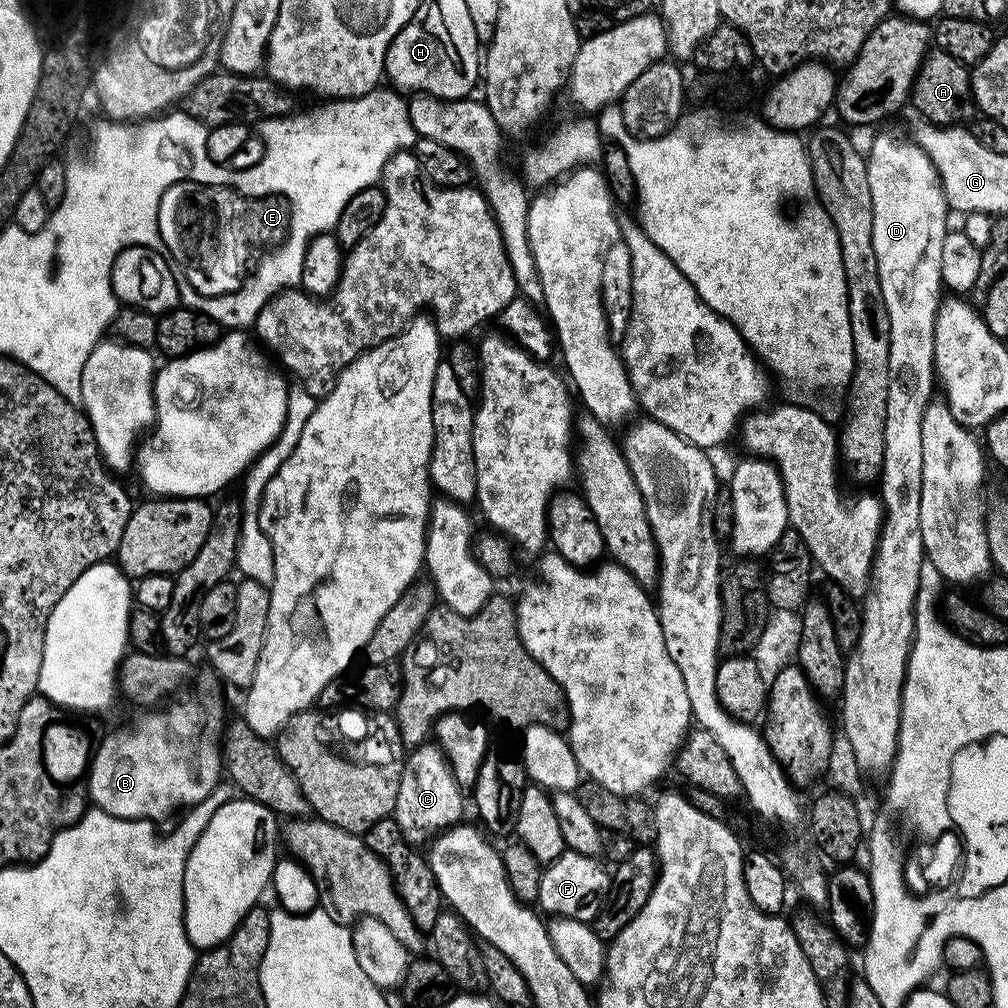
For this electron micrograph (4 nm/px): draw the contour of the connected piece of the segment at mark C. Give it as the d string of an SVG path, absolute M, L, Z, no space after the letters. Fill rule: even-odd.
M417 748L411 749L400 775L394 819L408 843L420 846L423 840L431 841L439 829L451 827L463 819L462 796L463 791L454 782L452 770L441 751L419 752Z

